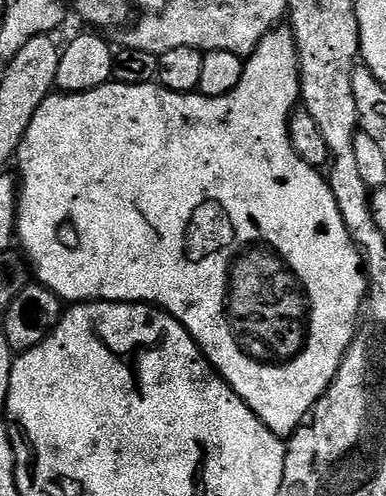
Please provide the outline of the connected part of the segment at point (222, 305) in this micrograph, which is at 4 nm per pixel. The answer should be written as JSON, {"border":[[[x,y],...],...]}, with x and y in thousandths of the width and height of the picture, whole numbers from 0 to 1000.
{"border":[[[741,50],[712,54],[674,83],[674,91],[658,101],[658,109],[635,121],[635,131],[632,155],[622,155],[622,171],[611,171],[611,179],[601,179],[601,188],[580,188],[580,196],[528,196],[510,188],[469,192],[453,183],[438,183],[438,179],[399,163],[373,169],[316,169],[282,163],[267,169],[264,175],[241,177],[236,183],[197,185],[192,190],[132,188],[122,194],[117,204],[93,220],[91,234],[83,236],[80,250],[73,252],[70,266],[62,268],[60,280],[52,284],[41,315],[41,335],[47,333],[41,359],[52,371],[47,379],[41,482],[49,492],[57,488],[60,502],[54,500],[54,504],[83,540],[85,560],[106,571],[111,579],[122,579],[135,591],[145,591],[153,603],[174,613],[238,611],[246,607],[269,611],[386,611],[391,619],[412,619],[417,627],[433,627],[446,641],[466,647],[466,655],[477,655],[482,669],[531,712],[534,726],[544,730],[544,738],[637,810],[642,825],[653,825],[653,833],[663,833],[663,841],[674,841],[674,849],[684,849],[684,857],[694,857],[694,865],[705,865],[705,873],[749,881],[785,853],[795,851],[803,829],[819,817],[819,808],[829,808],[829,800],[860,776],[860,768],[886,734],[886,722],[894,720],[896,708],[907,702],[907,690],[917,685],[920,665],[933,651],[938,615],[946,611],[951,597],[948,550],[940,516],[927,512],[927,500],[907,488],[907,472],[891,454],[891,438],[881,438],[881,413],[870,413],[870,397],[860,389],[852,367],[839,359],[837,347],[826,339],[798,333],[798,325],[788,325],[772,315],[767,300],[756,300],[746,252],[751,250],[756,226],[777,208],[772,93],[762,81],[759,63]]]}

